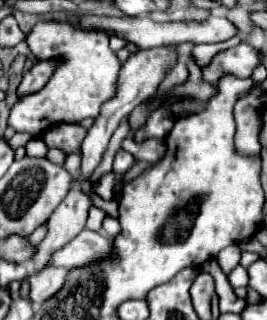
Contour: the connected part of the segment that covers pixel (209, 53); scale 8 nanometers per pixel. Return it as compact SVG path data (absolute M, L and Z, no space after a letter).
M234 35L232 39L228 41L222 41L222 43L214 43L214 45L196 45L194 51L192 51L192 57L196 59L196 63L202 67L204 63L210 61L210 57L214 57L216 53L220 53L222 49L228 49L228 47L234 47L236 43L240 43L240 35Z

